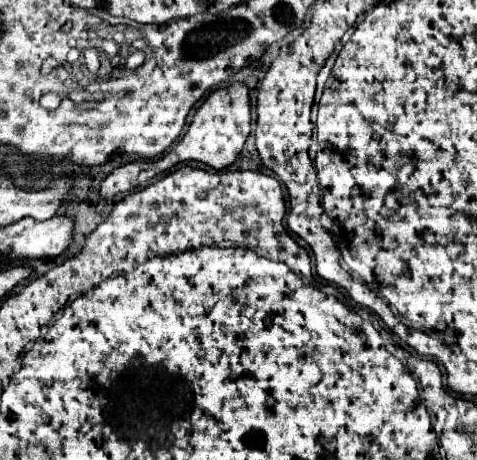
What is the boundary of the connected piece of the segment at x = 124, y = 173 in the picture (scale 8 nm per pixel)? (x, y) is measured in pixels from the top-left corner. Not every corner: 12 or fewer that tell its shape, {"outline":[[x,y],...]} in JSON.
{"outline":[[140,161],[114,169],[100,185],[110,199],[134,191],[140,181]]}

